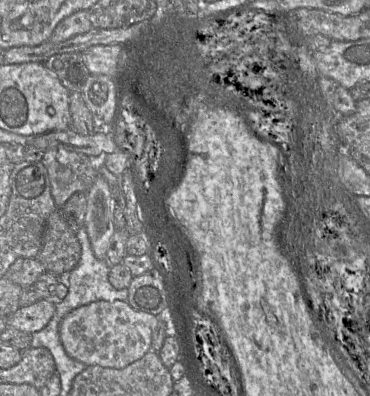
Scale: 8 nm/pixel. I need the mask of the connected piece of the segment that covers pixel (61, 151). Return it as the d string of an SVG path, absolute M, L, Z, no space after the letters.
M63 147L45 151L41 162L47 169L57 208L62 207L76 192L90 189L99 173L99 160Z

